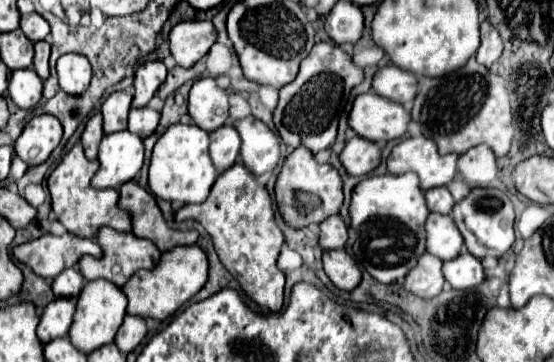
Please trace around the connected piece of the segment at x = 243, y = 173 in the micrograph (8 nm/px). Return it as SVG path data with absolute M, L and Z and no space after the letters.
M234 164L230 170L222 172L210 190L210 196L202 204L186 204L174 218L176 222L196 220L204 226L212 236L220 262L238 280L248 298L260 306L268 306L272 312L282 308L284 272L278 270L276 260L284 244L284 236L274 222L270 194L262 184L258 184L256 176L244 164Z

